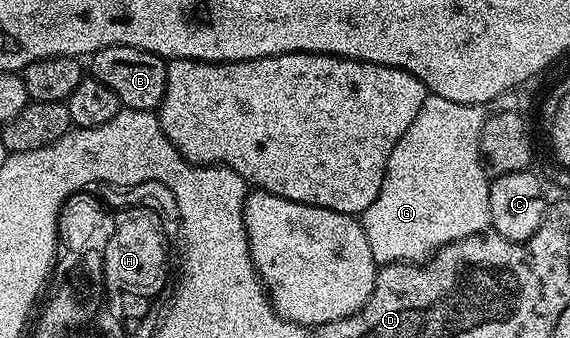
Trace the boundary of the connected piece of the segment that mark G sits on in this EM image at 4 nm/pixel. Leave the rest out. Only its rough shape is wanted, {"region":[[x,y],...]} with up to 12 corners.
{"region":[[426,95],[359,216],[378,265],[490,227],[482,105]]}

